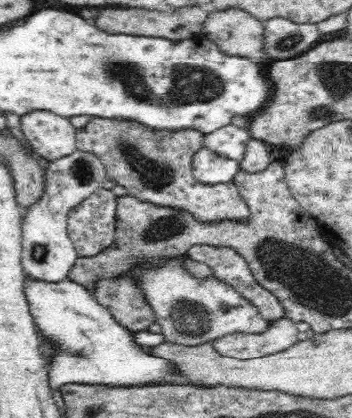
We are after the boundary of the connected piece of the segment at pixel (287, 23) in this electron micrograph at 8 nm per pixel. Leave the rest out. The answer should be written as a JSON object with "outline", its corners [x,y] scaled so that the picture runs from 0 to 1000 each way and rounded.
{"outline":[[[807,41],[750,50],[750,122],[778,144],[847,136],[892,112],[909,86],[892,55],[841,57]]]}

